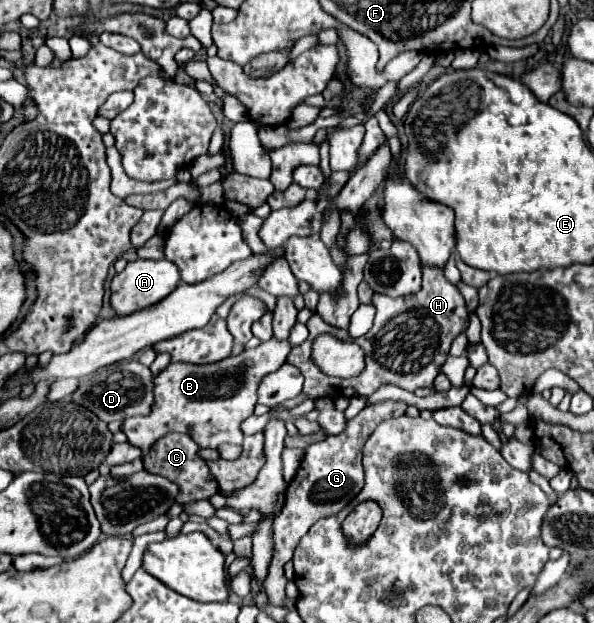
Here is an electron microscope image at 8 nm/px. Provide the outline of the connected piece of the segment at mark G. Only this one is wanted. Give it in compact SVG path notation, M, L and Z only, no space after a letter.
M384 400L384 402L376 402L366 406L356 418L352 418L348 422L348 428L342 434L336 436L328 436L324 442L312 444L302 462L300 468L294 476L294 480L290 482L288 490L286 490L286 502L282 512L274 518L272 524L272 540L274 540L274 554L272 554L272 562L268 566L268 576L266 582L262 582L264 592L268 594L268 600L274 606L282 606L286 600L286 584L288 578L284 576L282 566L292 560L294 548L300 542L300 538L308 532L308 528L330 514L338 514L352 498L356 498L356 494L362 490L364 486L364 466L362 466L362 446L366 444L366 440L370 438L370 434L374 432L374 428L388 418L396 418L396 416L404 416L406 414L408 404L406 402L398 402L398 400Z

